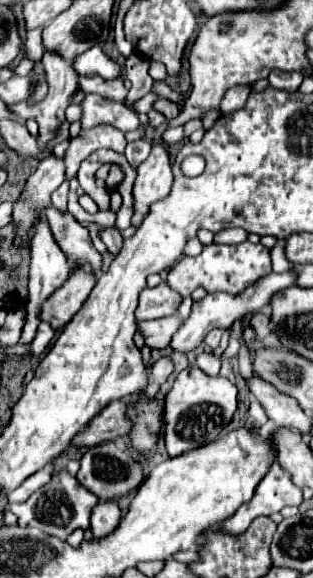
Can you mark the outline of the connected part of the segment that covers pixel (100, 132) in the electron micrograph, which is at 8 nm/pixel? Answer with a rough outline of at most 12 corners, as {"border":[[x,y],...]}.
{"border":[[98,124],[70,138],[66,178],[98,148],[124,152],[124,134]]}

